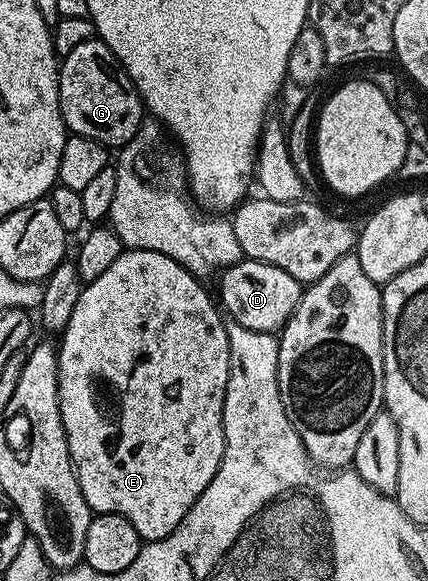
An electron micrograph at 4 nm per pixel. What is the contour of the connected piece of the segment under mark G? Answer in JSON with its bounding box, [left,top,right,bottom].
[59,37,145,149]

